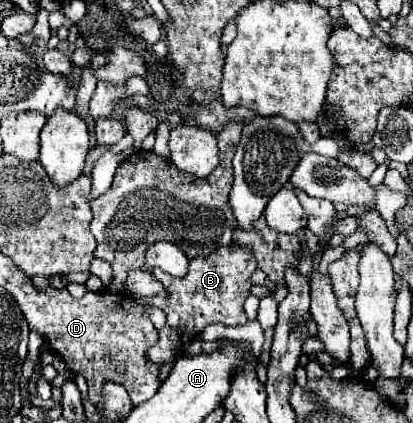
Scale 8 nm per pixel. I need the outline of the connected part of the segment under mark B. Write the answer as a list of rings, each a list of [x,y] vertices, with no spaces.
[[[229,245],[221,247],[211,255],[193,257],[189,263],[189,273],[185,277],[173,277],[159,269],[153,269],[153,277],[167,291],[167,307],[163,309],[167,315],[167,323],[159,329],[159,341],[147,351],[149,363],[173,363],[179,355],[183,355],[185,347],[197,339],[203,329],[211,323],[223,325],[241,325],[247,321],[243,311],[243,301],[251,289],[251,273],[257,269],[257,261],[251,249]]]

